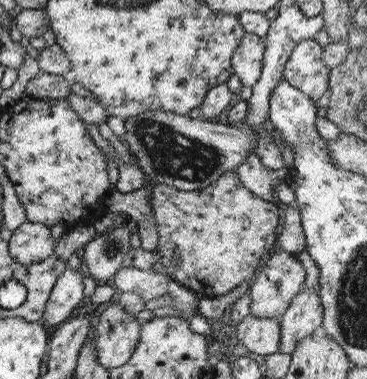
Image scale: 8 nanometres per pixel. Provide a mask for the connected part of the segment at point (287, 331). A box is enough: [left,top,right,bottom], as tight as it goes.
[279,284,323,355]

